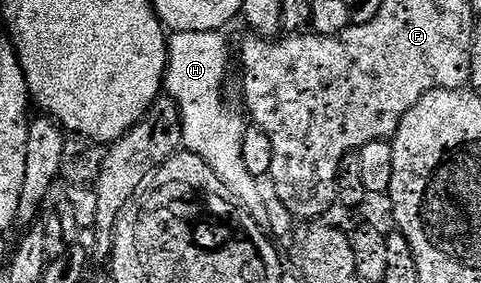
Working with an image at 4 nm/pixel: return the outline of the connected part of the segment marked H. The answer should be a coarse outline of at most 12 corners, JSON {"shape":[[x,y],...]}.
{"shape":[[174,32],[164,90],[182,144],[259,226],[270,210],[244,164],[248,125],[226,103],[225,33]]}

